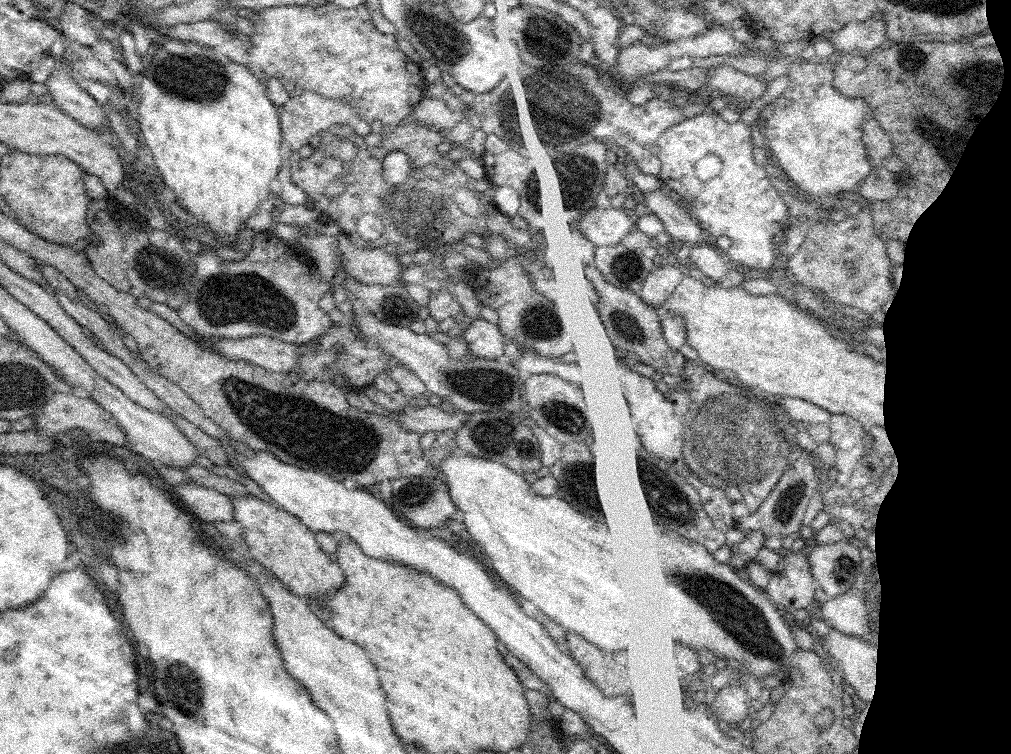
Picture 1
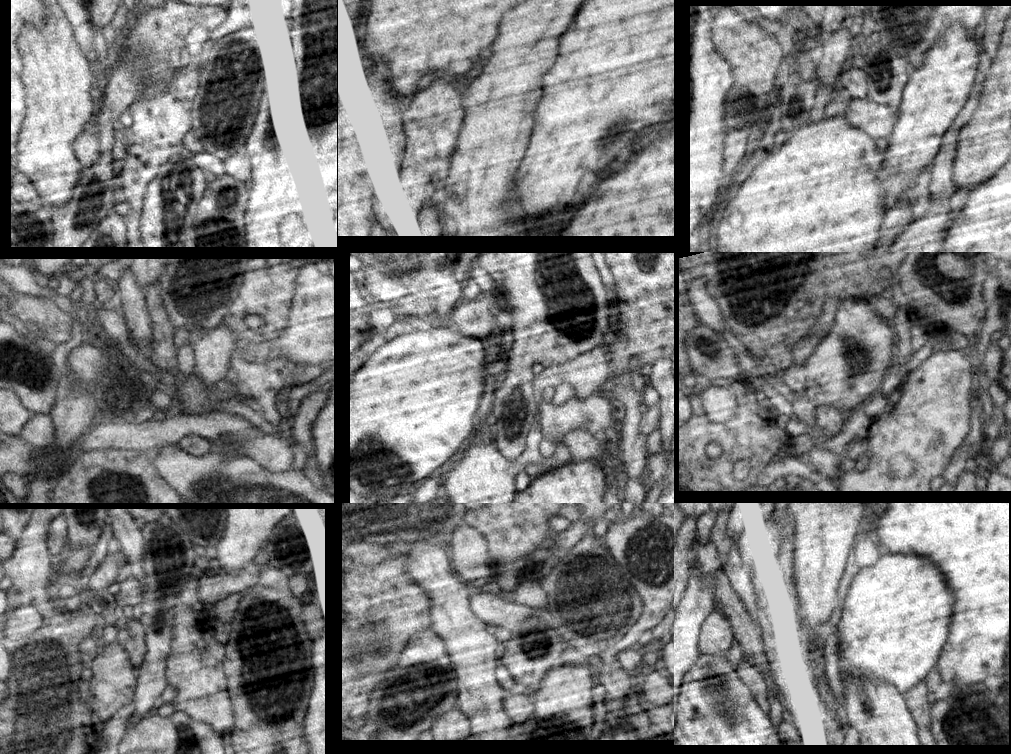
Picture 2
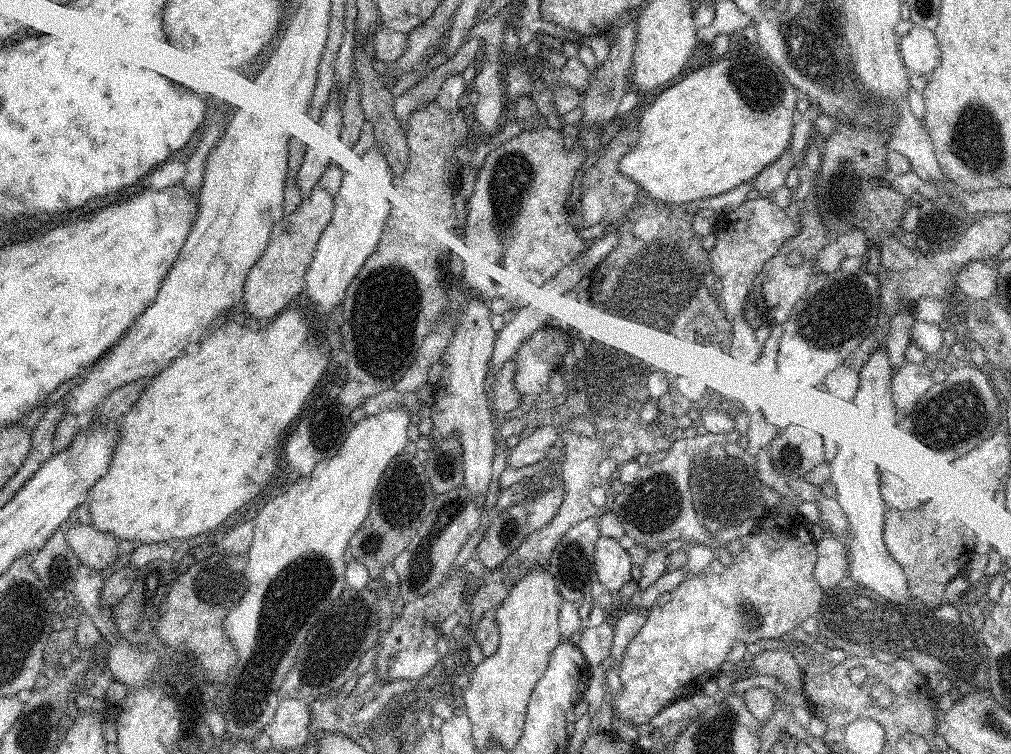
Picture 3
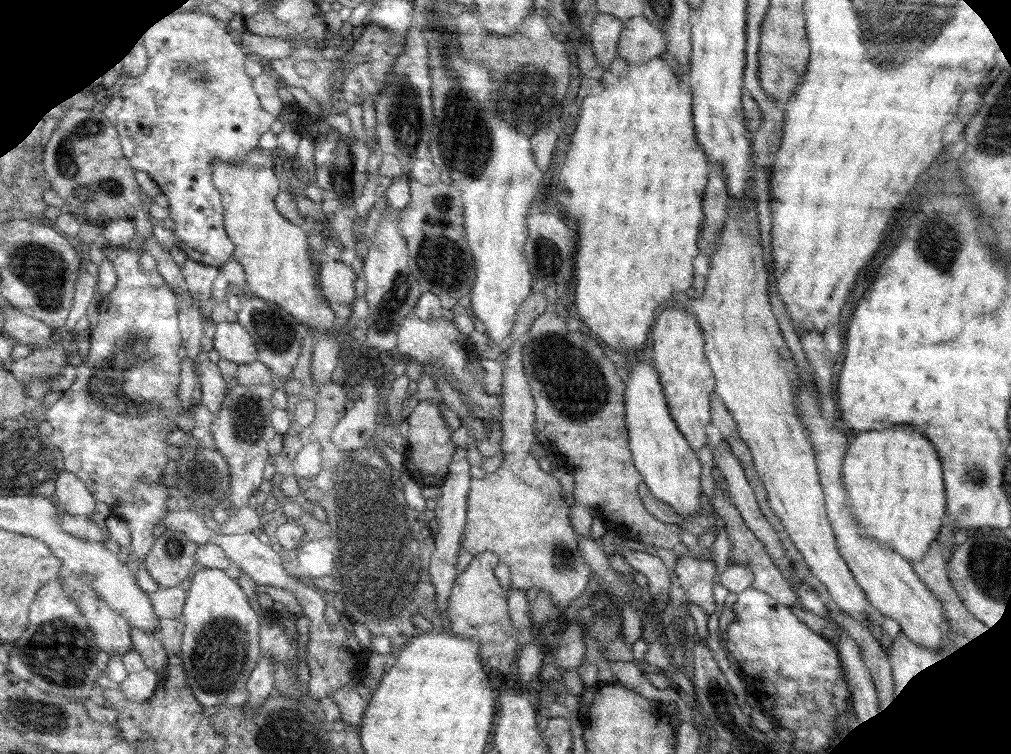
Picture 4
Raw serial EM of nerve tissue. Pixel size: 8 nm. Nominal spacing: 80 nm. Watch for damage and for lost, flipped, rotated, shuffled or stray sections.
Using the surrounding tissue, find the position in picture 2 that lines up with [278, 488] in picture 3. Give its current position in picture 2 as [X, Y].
[708, 219]

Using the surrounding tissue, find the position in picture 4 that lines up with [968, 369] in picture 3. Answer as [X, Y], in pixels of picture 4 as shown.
[83, 690]

